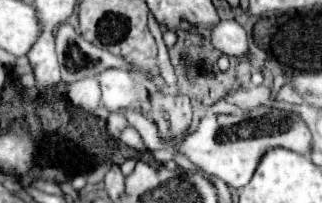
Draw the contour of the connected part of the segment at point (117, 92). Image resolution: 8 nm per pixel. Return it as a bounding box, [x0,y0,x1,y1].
[98,69,148,113]

